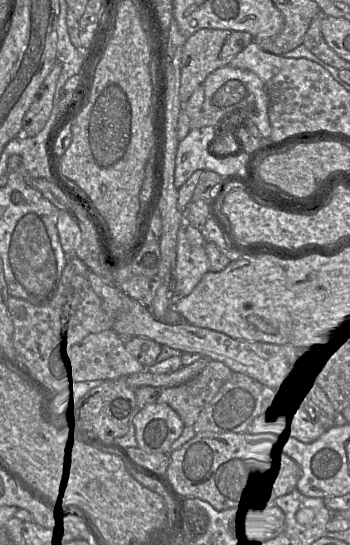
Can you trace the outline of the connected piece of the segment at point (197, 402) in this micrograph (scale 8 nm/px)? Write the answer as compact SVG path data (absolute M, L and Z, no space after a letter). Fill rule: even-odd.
M210 360L192 380L180 386L165 388L156 403L168 404L185 426L194 426L200 412L229 380L232 372L222 362Z

